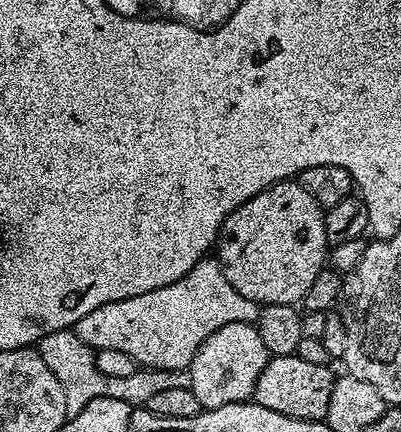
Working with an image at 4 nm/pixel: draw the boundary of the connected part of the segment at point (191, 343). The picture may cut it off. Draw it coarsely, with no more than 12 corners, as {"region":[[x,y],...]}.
{"region":[[219,259],[178,282],[106,302],[75,324],[94,350],[145,369],[187,369],[261,305]]}

